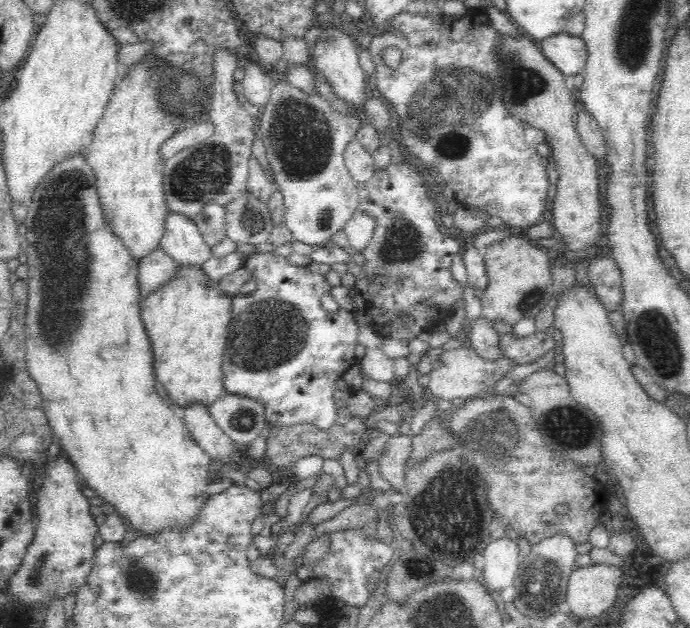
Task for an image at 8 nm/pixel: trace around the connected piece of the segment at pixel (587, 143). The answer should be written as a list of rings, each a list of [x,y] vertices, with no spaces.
[[[581,101],[576,103],[575,129],[588,152],[597,161],[602,161],[606,150],[604,133],[601,131],[596,119],[587,111],[587,107]]]

